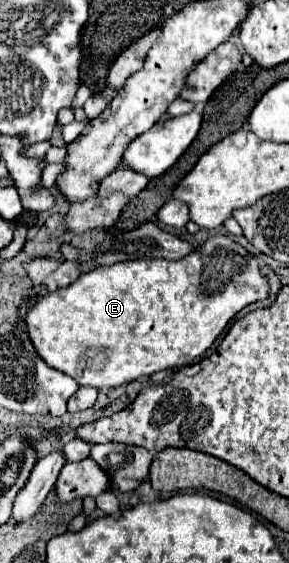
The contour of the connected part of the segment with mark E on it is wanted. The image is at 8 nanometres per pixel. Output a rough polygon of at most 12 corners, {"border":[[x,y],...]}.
{"border":[[230,236],[40,298],[28,334],[80,386],[200,358],[268,278]]}

